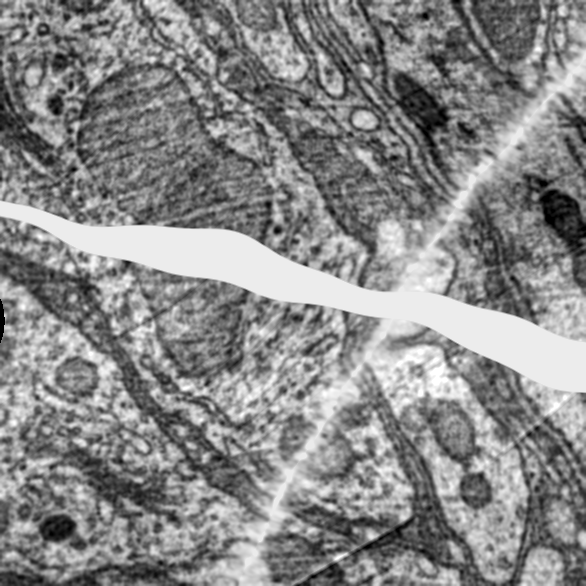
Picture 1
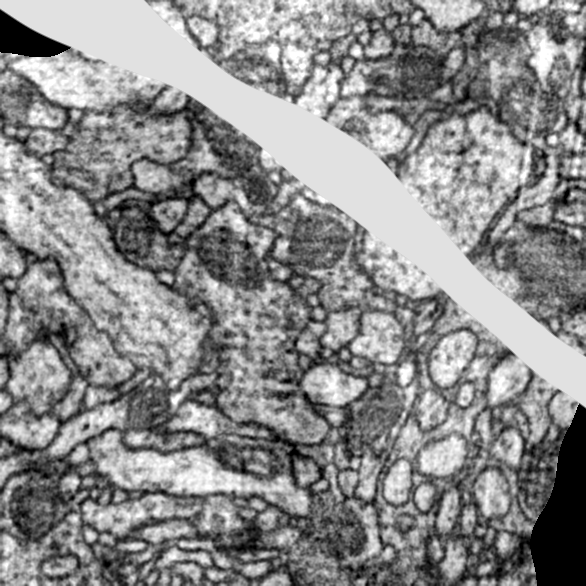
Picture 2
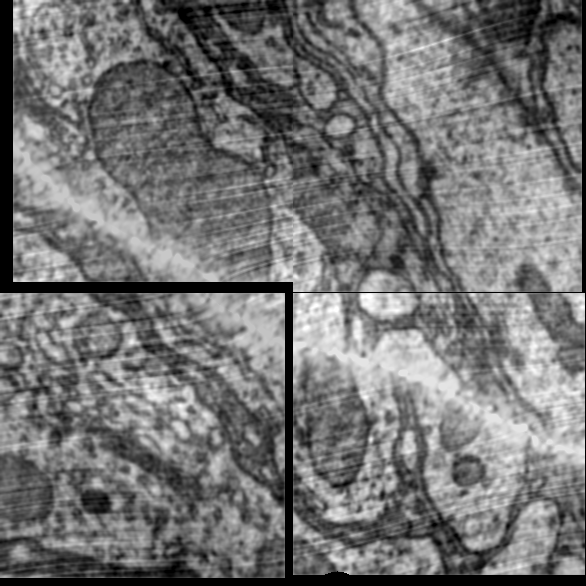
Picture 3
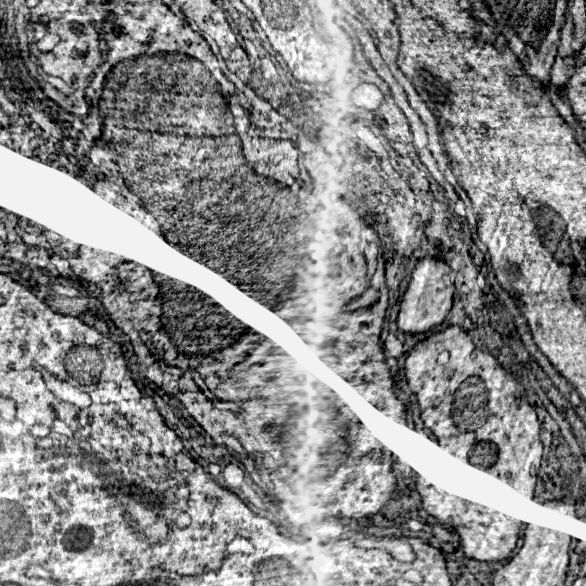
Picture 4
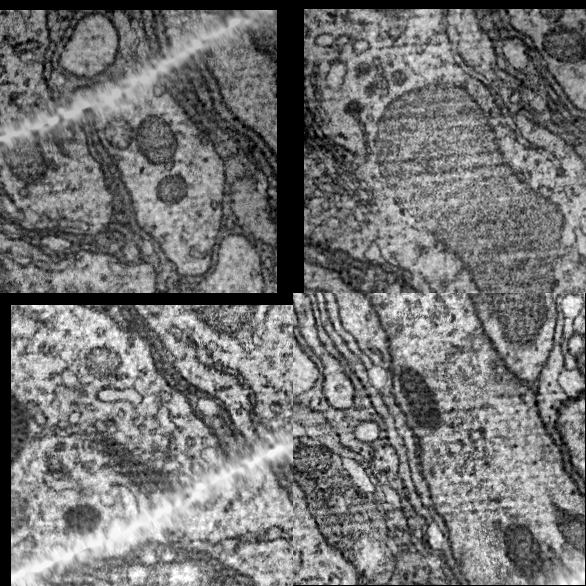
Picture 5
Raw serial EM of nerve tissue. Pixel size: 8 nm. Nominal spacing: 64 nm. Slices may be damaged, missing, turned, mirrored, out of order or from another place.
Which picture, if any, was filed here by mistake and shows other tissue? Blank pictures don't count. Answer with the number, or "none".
2

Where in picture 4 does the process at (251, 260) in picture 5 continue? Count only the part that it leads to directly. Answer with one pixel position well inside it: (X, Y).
(540, 571)

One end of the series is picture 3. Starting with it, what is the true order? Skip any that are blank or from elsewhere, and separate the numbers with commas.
3, 4, 1, 5

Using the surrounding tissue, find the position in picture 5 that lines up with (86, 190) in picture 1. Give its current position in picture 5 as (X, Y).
(379, 197)

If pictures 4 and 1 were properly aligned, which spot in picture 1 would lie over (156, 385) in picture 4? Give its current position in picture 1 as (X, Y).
(161, 407)

